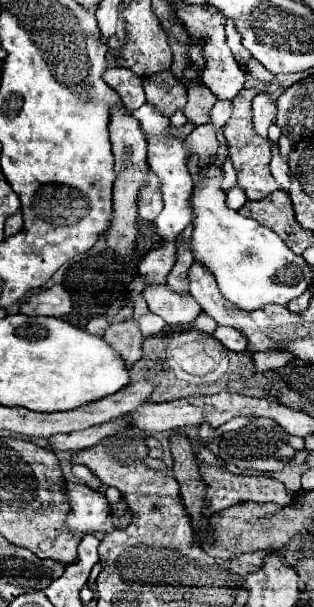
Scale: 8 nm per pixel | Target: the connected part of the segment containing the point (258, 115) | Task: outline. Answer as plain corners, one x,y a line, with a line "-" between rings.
259,93
253,99
253,127
263,139
267,139
267,129
275,123
275,115
277,115
275,101
267,93

